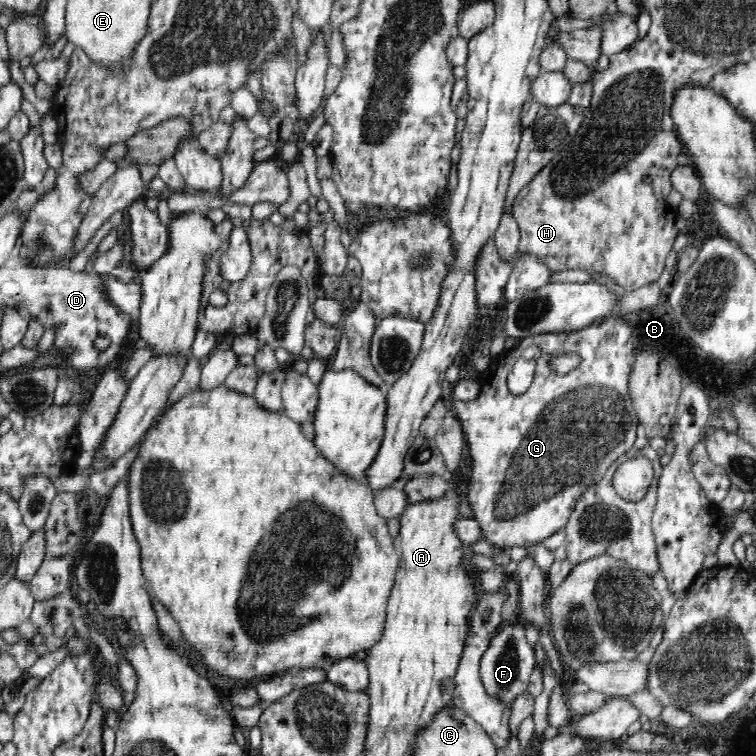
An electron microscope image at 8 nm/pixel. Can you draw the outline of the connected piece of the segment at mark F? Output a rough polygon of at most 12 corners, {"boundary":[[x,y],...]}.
{"boundary":[[504,622],[480,658],[487,692],[526,692],[536,654],[521,622]]}

